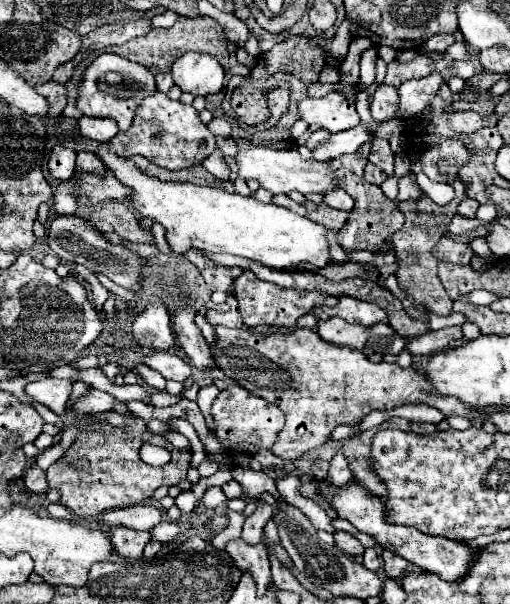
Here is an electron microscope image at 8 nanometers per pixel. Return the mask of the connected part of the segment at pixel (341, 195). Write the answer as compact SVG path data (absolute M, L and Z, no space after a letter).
M335 190L331 194L325 194L323 196L323 202L329 208L337 208L337 210L345 210L345 212L351 212L353 210L353 198L345 190Z

